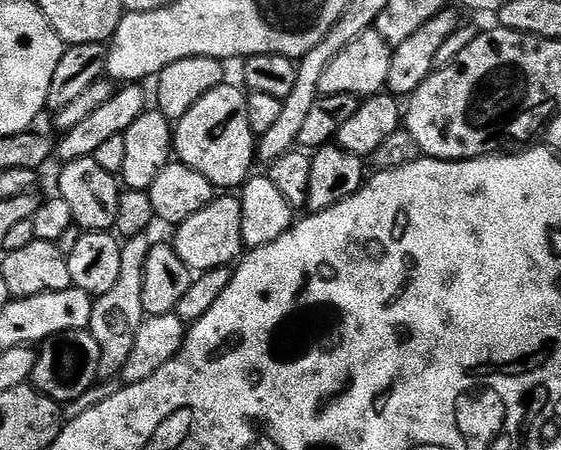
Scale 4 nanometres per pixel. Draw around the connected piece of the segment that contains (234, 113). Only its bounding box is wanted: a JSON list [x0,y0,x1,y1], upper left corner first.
[173,82,255,190]

